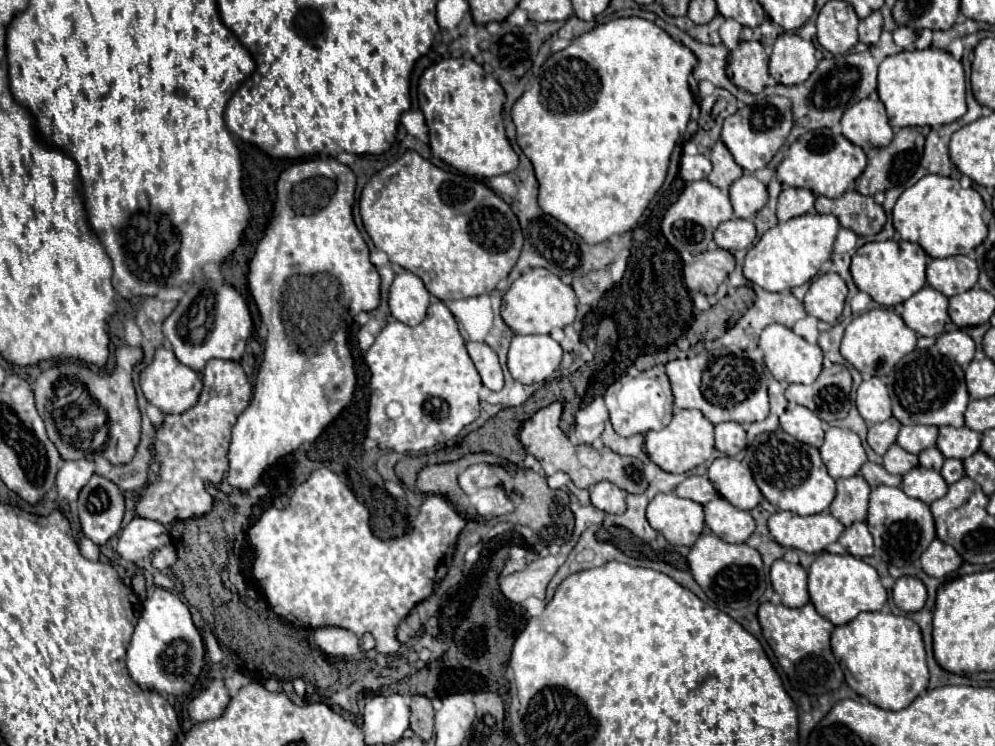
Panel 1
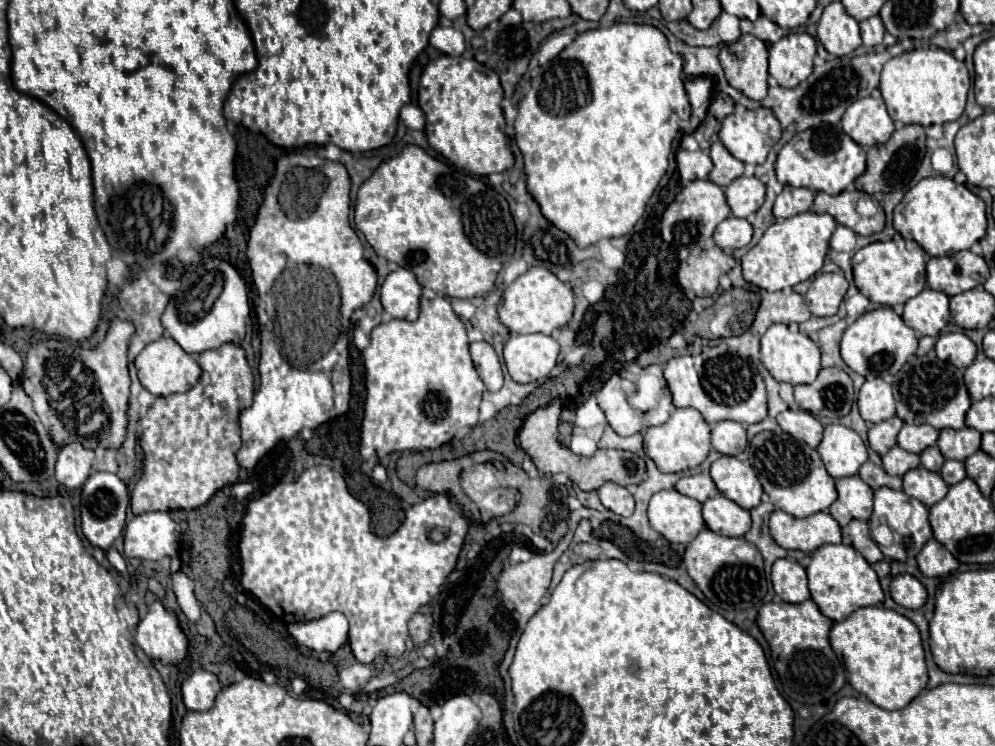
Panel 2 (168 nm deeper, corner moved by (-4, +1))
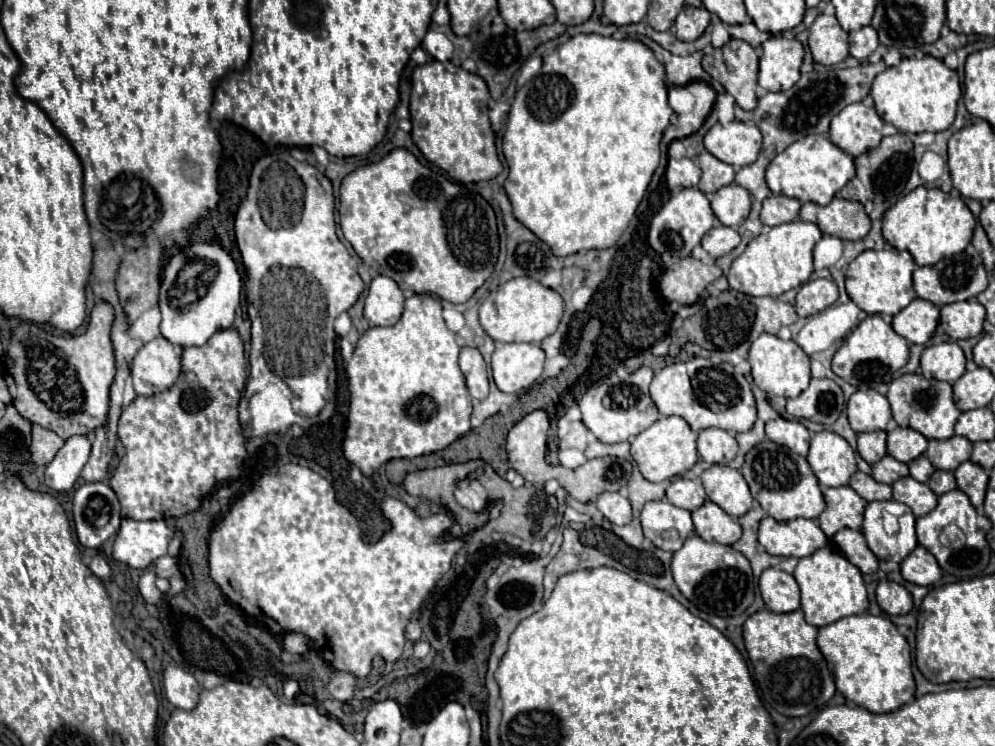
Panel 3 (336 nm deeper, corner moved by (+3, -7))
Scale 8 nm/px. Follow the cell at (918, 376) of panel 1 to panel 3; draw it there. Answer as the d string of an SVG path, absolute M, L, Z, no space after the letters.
M903 374L889 384L887 400L893 410L893 418L903 428L913 428L921 432L927 440L947 440L953 436L953 426L961 410L953 402L951 384L939 382L935 378L927 380L921 374Z

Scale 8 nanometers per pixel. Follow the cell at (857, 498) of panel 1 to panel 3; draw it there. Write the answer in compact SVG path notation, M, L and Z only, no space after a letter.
M851 486L823 488L823 498L827 508L819 516L819 526L827 538L833 538L843 528L861 528L867 502Z

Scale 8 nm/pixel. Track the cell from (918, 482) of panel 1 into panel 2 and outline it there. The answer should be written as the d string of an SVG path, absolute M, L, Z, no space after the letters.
M922 466L908 470L904 474L904 492L916 500L920 500L922 504L926 504L928 508L936 502L940 502L946 492L948 492L948 484L940 478L938 472L930 472Z

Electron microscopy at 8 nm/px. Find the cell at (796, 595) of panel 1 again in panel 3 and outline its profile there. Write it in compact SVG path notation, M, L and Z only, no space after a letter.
M767 568L759 578L759 592L771 612L793 612L801 606L797 582L783 570Z

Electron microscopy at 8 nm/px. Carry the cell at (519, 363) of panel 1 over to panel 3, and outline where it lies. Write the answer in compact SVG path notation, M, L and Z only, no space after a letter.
M497 344L491 370L501 392L519 392L531 388L543 372L545 352L539 344Z

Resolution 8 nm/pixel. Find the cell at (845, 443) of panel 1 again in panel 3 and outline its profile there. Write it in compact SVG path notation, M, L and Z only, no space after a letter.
M821 430L811 438L807 462L821 486L843 486L857 470L853 448L829 430Z

